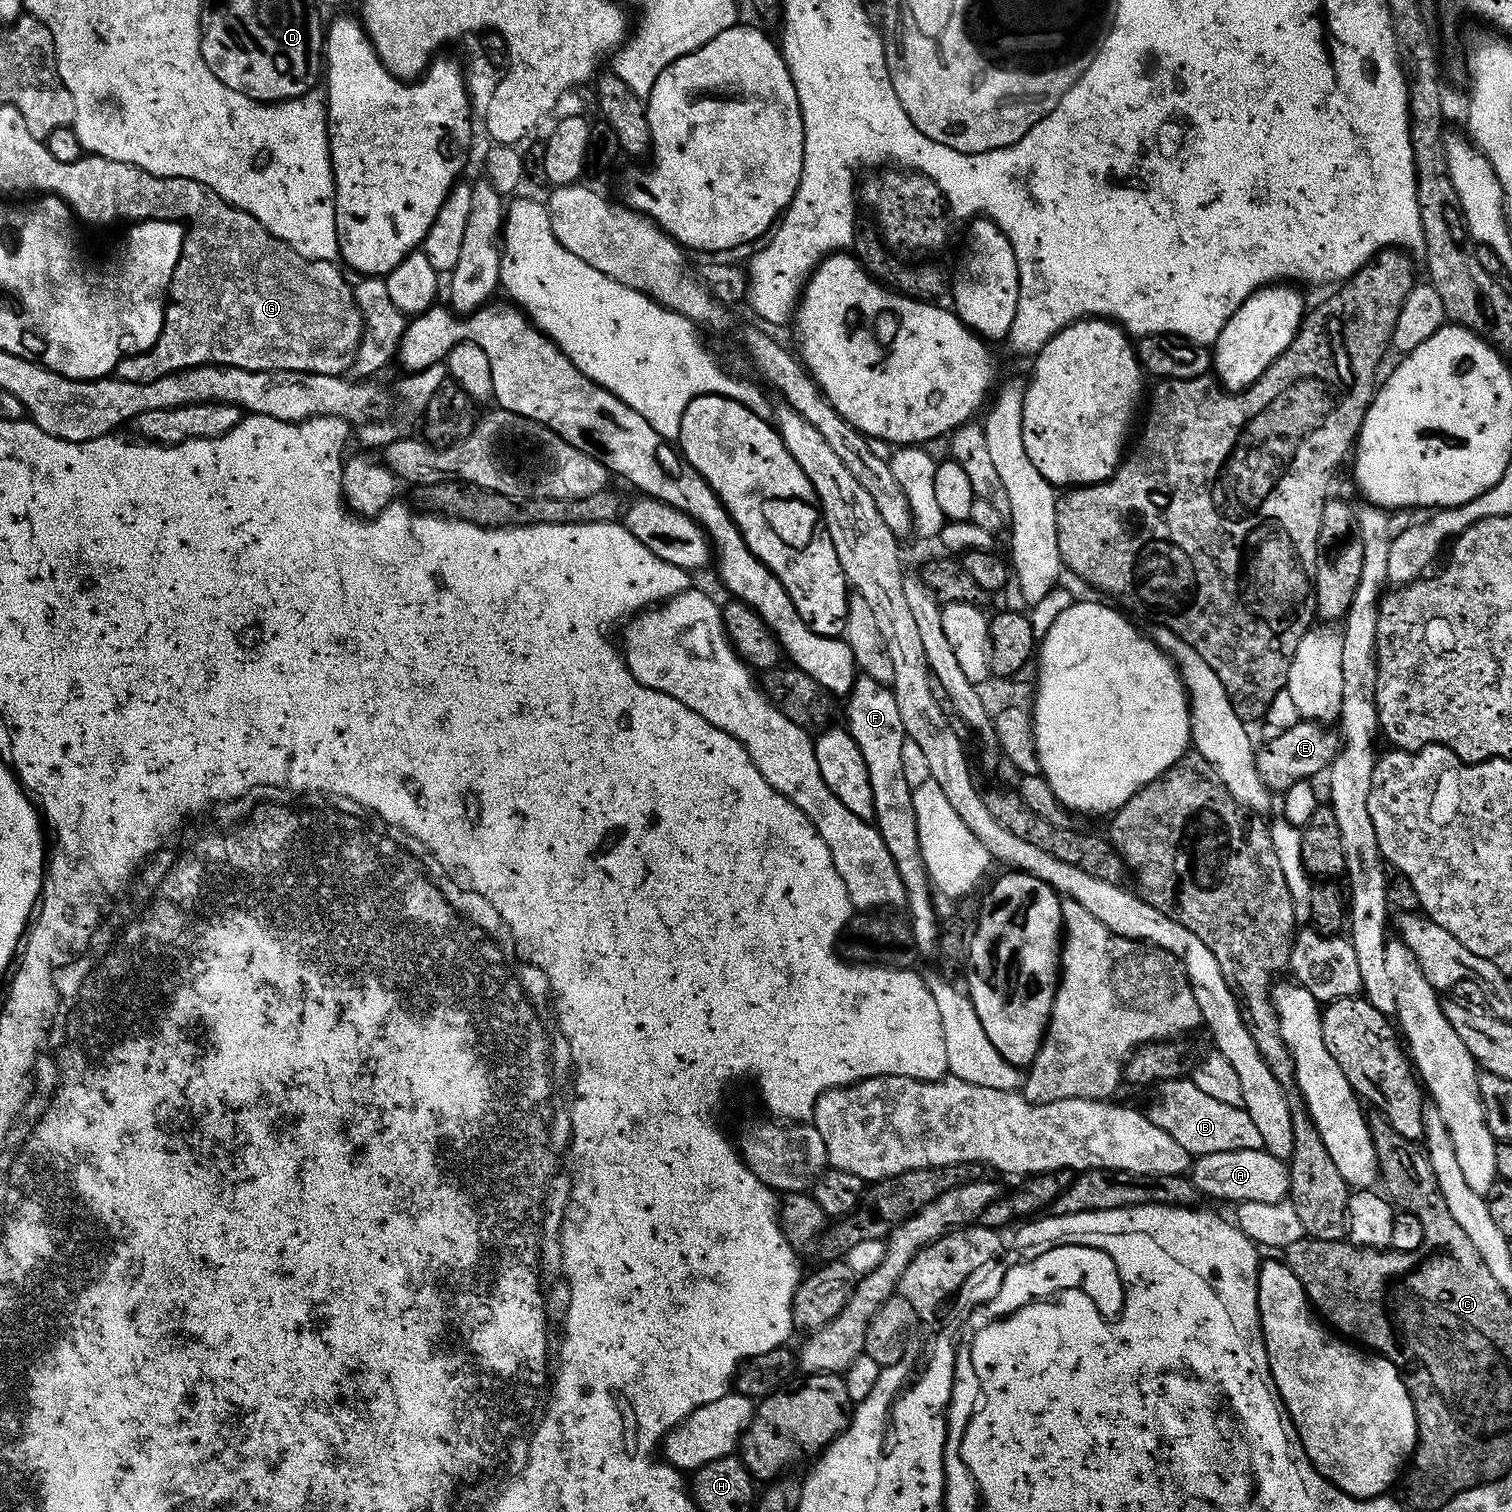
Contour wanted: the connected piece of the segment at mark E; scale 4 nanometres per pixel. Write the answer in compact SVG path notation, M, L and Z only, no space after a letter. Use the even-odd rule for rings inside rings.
M1301 719L1300 722L1283 731L1277 731L1272 737L1256 748L1256 765L1262 782L1273 793L1282 794L1294 782L1308 780L1325 771L1332 759L1336 757L1338 736L1335 731L1327 732L1320 722Z

